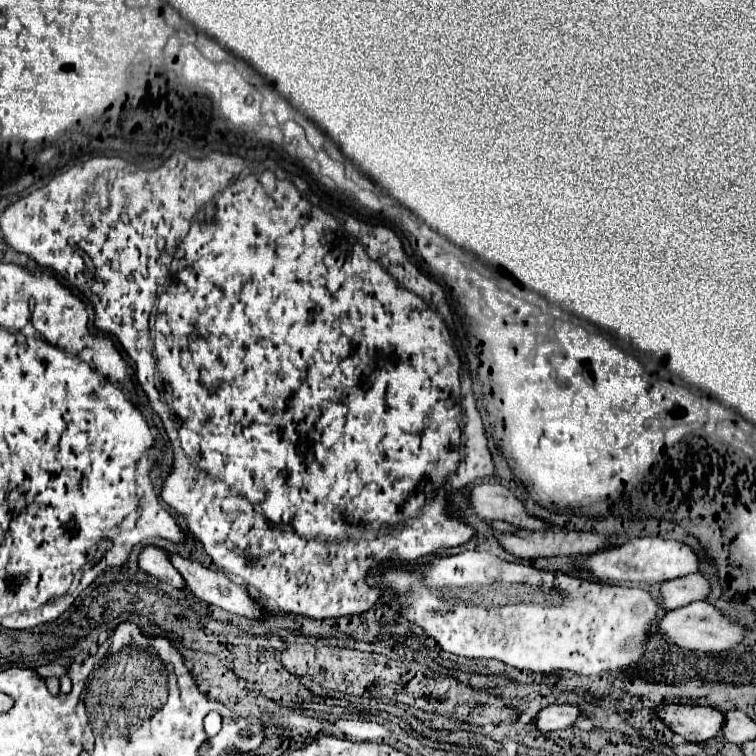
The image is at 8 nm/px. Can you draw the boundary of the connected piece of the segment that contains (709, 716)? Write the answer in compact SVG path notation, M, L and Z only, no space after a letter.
M664 706L660 718L688 742L706 742L722 732L724 714L706 706Z

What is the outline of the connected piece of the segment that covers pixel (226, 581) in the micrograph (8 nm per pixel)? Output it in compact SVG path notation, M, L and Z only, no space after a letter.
M170 554L168 558L196 598L244 618L258 618L264 612L260 604L248 598L246 586L232 582L224 572L208 570L200 562L192 562L180 554Z

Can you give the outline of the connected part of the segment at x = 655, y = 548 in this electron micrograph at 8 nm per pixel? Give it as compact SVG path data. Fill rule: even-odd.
M658 536L634 538L622 546L596 552L582 560L582 568L600 582L628 582L628 584L662 584L670 578L682 578L700 570L700 558L696 550L678 540L664 540Z

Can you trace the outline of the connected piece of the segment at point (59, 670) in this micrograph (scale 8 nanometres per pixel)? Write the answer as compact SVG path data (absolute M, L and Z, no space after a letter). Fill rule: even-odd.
M46 664L46 666L34 668L34 672L38 672L40 678L48 678L48 676L62 676L62 674L66 674L66 668L60 666L60 664Z

